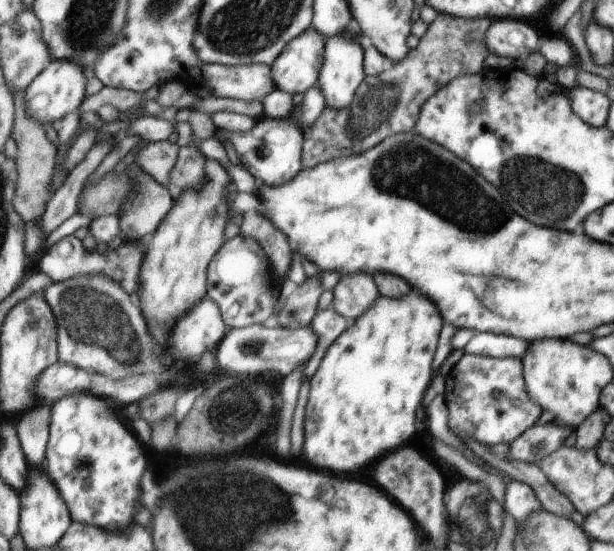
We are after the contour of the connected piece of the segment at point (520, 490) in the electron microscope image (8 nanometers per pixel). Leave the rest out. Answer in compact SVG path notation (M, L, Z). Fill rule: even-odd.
M511 479L505 485L504 509L513 517L515 533L519 523L528 512L542 508L537 502L534 492L521 481Z

